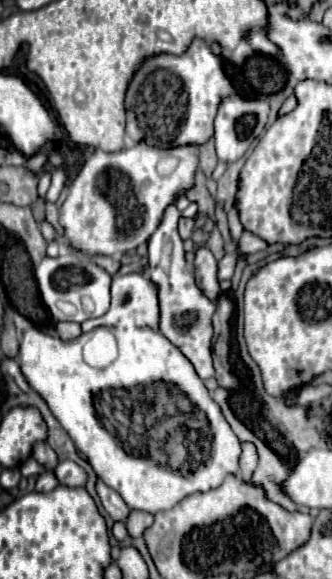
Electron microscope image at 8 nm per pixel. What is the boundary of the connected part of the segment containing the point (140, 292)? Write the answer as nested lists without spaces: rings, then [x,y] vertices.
[[[140,273],[116,275],[112,279],[112,305],[106,315],[98,319],[88,319],[82,323],[82,331],[92,331],[96,327],[150,327],[158,329],[158,289],[156,285]]]

